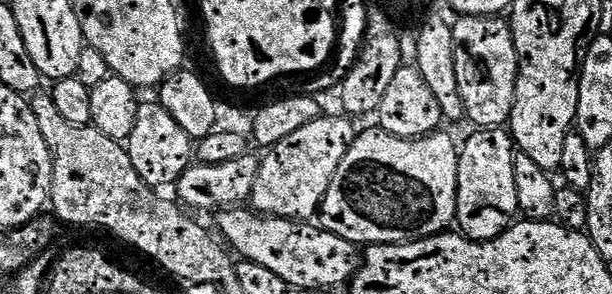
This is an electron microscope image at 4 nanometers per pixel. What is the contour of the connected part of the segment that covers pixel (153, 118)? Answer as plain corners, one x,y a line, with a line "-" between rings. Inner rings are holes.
143,102
136,113
132,133
124,146
139,177
151,189
177,184
179,177
192,165
192,140
162,108
161,102
-
191,155
191,159
190,159

